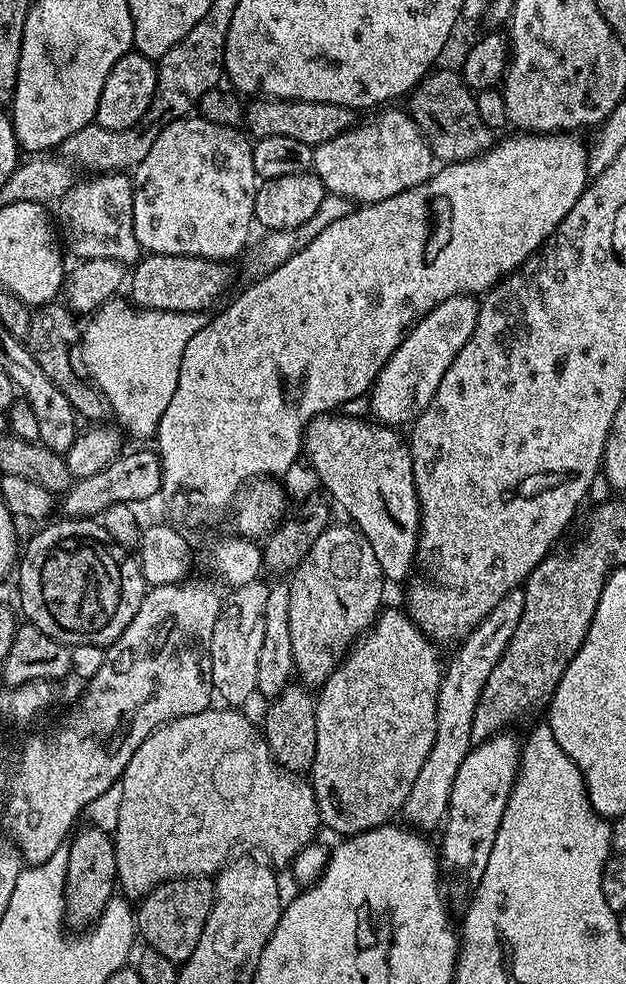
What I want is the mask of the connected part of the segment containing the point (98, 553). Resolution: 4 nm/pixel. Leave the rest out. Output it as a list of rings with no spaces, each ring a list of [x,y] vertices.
[[[92,518],[64,519],[68,520],[53,519],[45,523],[41,532],[36,532],[29,538],[25,548],[23,545],[18,556],[18,608],[27,623],[60,644],[93,644],[107,649],[109,644],[120,637],[122,630],[130,626],[130,618],[138,614],[138,606],[142,606],[144,601],[146,585],[140,562],[135,555],[128,556],[129,549],[125,545],[114,542],[114,538],[106,534],[103,523]]]

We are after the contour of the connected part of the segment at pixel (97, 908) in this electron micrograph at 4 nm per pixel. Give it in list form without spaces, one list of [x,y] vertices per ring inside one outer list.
[[[100,828],[75,829],[74,835],[67,841],[68,861],[66,862],[66,882],[64,883],[64,923],[72,930],[87,930],[95,924],[96,920],[106,910],[114,893],[118,888],[116,878],[116,845],[113,837],[108,836]]]

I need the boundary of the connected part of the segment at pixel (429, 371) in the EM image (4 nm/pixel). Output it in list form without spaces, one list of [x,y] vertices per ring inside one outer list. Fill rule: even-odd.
[[[472,294],[446,298],[446,302],[430,310],[430,314],[423,316],[404,335],[398,350],[384,363],[370,389],[372,412],[381,425],[411,425],[420,412],[430,406],[430,398],[434,398],[438,382],[442,382],[446,370],[450,370],[450,362],[458,358],[458,350],[462,350],[470,334],[474,334],[479,309],[477,297]]]

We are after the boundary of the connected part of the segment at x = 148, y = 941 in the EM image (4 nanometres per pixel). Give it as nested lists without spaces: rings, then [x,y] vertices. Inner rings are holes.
[[[186,876],[178,880],[167,880],[152,889],[139,901],[135,909],[136,931],[141,941],[158,954],[170,958],[178,966],[194,954],[198,938],[206,926],[206,918],[212,909],[215,883],[207,876]]]

